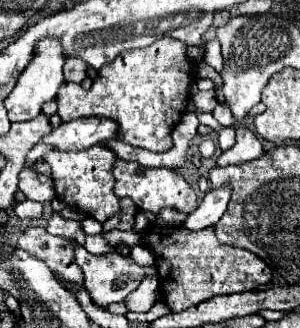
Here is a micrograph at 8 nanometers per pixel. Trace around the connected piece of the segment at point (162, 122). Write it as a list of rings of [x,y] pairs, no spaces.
[[[160,38],[152,46],[122,52],[98,70],[90,90],[64,82],[56,96],[58,116],[62,122],[90,116],[110,118],[118,122],[118,140],[154,152],[170,150],[172,130],[188,112],[190,88],[196,78],[196,64],[186,56],[186,50],[188,46],[184,42]]]

